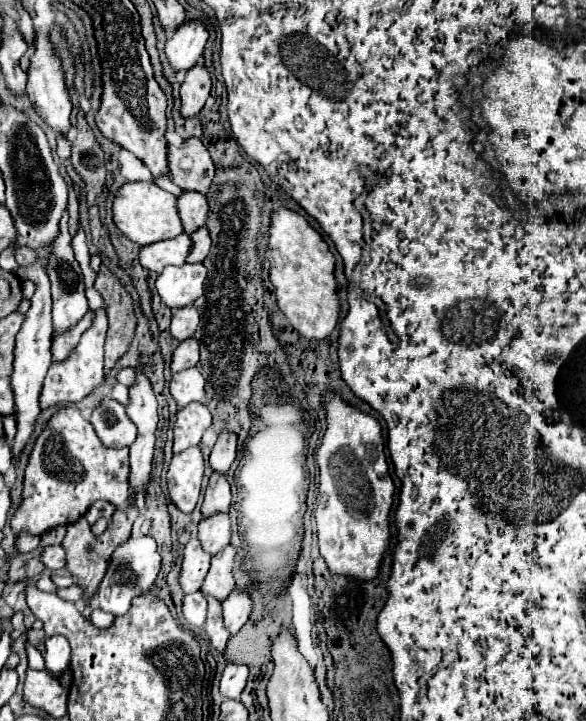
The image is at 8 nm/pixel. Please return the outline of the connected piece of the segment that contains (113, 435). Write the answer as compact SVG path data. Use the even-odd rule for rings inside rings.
M103 400L91 414L89 420L99 436L99 440L107 448L123 448L135 442L135 424L125 412L125 406L117 404L117 400Z

